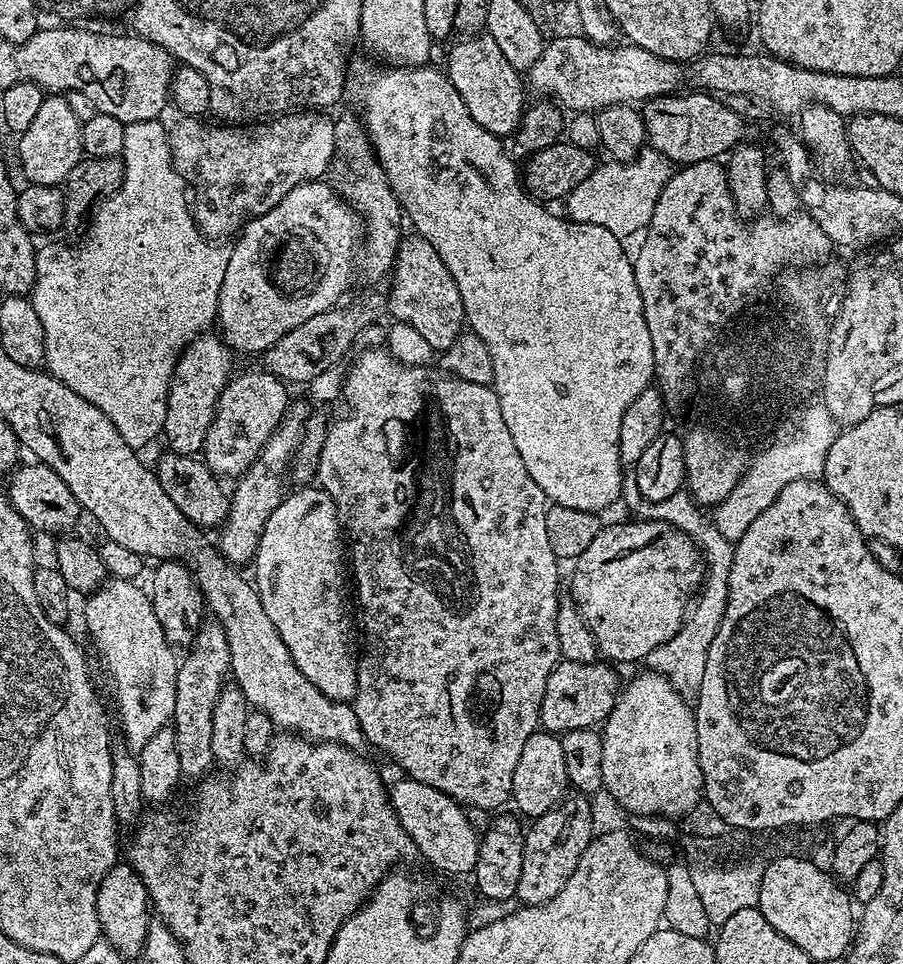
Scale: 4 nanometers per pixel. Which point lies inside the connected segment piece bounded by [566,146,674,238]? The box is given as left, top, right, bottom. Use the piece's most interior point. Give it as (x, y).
(619, 199)

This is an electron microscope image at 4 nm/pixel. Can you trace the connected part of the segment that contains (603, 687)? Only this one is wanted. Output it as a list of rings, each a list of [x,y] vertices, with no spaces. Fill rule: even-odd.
[[[561,659],[550,678],[546,678],[546,694],[540,707],[540,728],[553,734],[563,734],[603,725],[622,691],[622,680],[620,684],[619,674],[611,667],[615,668],[608,662],[587,664]]]

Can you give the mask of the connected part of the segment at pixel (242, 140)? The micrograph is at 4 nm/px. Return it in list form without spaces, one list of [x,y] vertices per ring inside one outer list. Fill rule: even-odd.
[[[300,110],[295,114],[280,114],[275,118],[269,119],[267,122],[252,122],[247,126],[232,127],[225,126],[220,122],[211,122],[212,124],[204,124],[200,118],[180,118],[177,119],[176,125],[171,125],[168,145],[170,146],[170,154],[172,155],[172,164],[176,168],[180,179],[190,189],[190,207],[192,216],[196,220],[196,225],[200,227],[200,233],[207,236],[209,240],[216,242],[221,238],[219,236],[235,237],[245,224],[251,222],[254,218],[258,218],[262,214],[266,214],[266,210],[274,210],[274,206],[278,206],[278,202],[282,202],[282,198],[286,198],[286,194],[290,194],[290,190],[294,190],[294,186],[304,183],[306,180],[319,180],[325,174],[324,171],[331,169],[334,164],[336,155],[336,147],[334,146],[334,126],[335,119],[327,111],[324,110]]]

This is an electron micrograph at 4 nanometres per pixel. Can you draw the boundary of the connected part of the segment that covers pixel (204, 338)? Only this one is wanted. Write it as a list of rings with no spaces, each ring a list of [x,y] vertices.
[[[201,334],[184,349],[176,370],[172,375],[172,384],[168,387],[168,401],[166,402],[166,422],[162,433],[163,439],[168,439],[167,451],[177,452],[183,456],[196,456],[203,449],[206,442],[206,434],[210,430],[210,422],[216,413],[216,403],[227,386],[232,369],[233,353],[223,339],[216,334]]]

